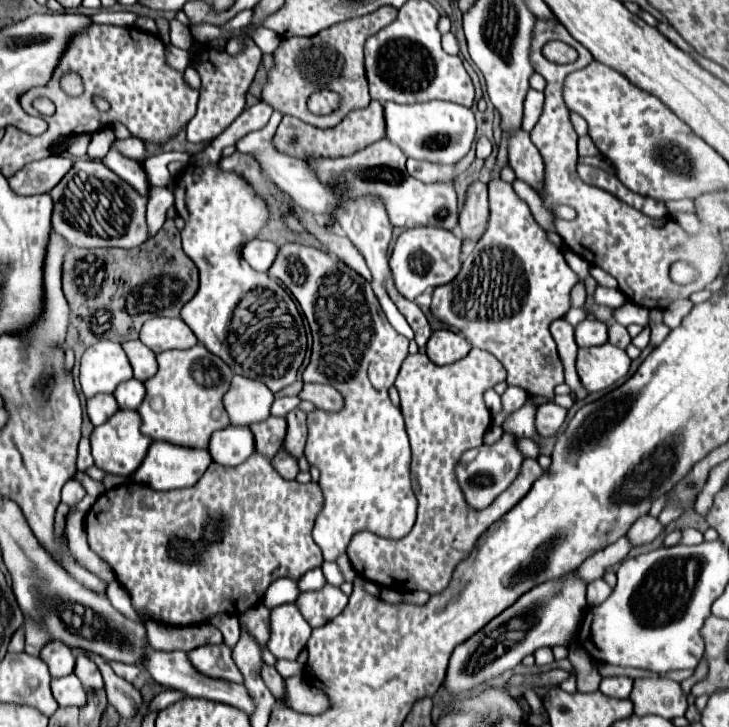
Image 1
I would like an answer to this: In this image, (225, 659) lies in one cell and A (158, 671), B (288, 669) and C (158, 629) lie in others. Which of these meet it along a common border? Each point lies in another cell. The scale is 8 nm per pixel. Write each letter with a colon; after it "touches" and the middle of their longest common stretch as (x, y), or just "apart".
A: touches (208, 675)
B: apart
C: touches (205, 644)

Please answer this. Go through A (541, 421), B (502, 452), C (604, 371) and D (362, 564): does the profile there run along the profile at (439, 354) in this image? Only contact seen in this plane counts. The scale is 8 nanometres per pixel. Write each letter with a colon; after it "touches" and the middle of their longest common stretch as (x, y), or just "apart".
A: apart
B: apart
C: apart
D: touches (446, 364)

